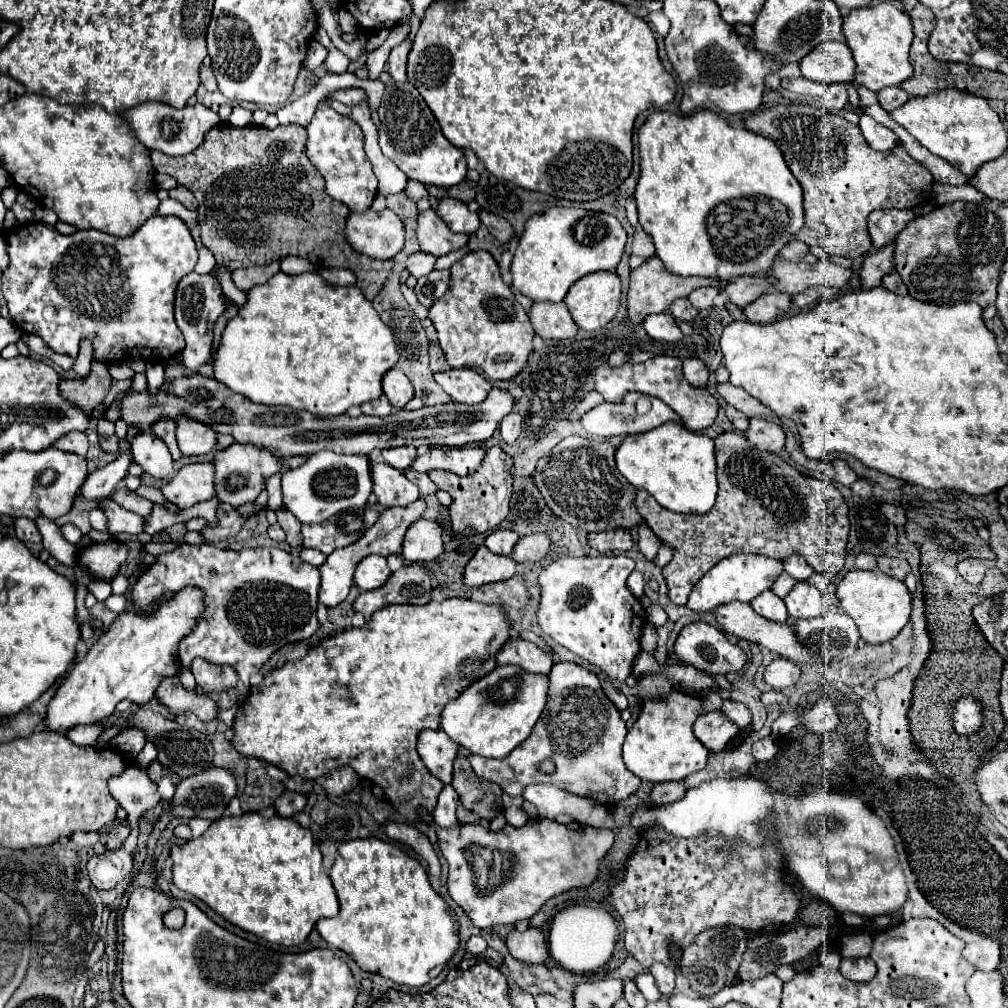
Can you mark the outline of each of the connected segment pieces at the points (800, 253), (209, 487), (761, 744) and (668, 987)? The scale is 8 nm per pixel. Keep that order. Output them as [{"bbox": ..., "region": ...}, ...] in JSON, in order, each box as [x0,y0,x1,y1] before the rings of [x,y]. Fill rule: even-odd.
[{"bbox":[780,241,808,261],"region":[[[788,241],[784,247],[782,247],[782,251],[780,251],[780,257],[784,257],[784,259],[790,259],[790,261],[800,261],[800,259],[804,259],[804,255],[808,253],[808,245],[804,245],[802,241]]]},{"bbox":[162,463,216,507],"region":[[[196,463],[182,467],[174,479],[162,487],[162,493],[170,503],[176,503],[176,507],[190,507],[212,499],[216,495],[214,465]]]},{"bbox":[752,736,778,761],"region":[[[767,736],[766,739],[762,739],[762,741],[756,741],[754,747],[752,747],[752,753],[754,753],[754,759],[756,759],[756,761],[770,761],[770,759],[776,755],[777,751],[778,745],[772,736]]]},{"bbox":[650,963,676,997],"region":[[[656,963],[656,965],[650,967],[650,973],[654,975],[660,993],[662,993],[664,997],[672,995],[672,991],[674,991],[674,977],[676,977],[676,975],[674,975],[674,969],[668,967],[668,965],[664,965],[664,963]]]}]

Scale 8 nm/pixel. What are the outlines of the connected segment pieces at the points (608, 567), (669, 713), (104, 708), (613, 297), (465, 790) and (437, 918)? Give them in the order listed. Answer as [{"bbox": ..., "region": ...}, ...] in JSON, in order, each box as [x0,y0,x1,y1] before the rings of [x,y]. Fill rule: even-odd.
[{"bbox":[538,555,646,681],"region":[[[626,555],[616,557],[560,557],[552,561],[546,569],[538,575],[538,589],[540,589],[540,605],[538,605],[538,625],[544,633],[548,633],[554,641],[570,649],[574,655],[590,661],[592,665],[600,667],[610,679],[624,681],[632,673],[632,665],[636,655],[640,653],[640,625],[646,621],[646,613],[638,599],[628,591],[626,577],[634,569],[634,561]]]},{"bbox":[624,689,708,783],"region":[[[670,689],[668,697],[644,699],[636,723],[628,729],[624,741],[624,763],[640,779],[652,783],[682,781],[694,771],[706,767],[708,749],[694,737],[692,725],[704,713],[704,699],[698,695]]]},{"bbox":[46,587,204,731],"region":[[[194,587],[180,589],[152,613],[126,611],[118,615],[58,687],[48,705],[46,727],[50,731],[66,731],[76,725],[92,725],[108,717],[122,699],[146,705],[154,697],[160,681],[176,675],[178,643],[192,633],[200,617],[204,617],[204,591]]]},{"bbox":[564,271,620,331],"region":[[[596,271],[576,281],[566,293],[564,303],[580,329],[596,331],[616,317],[620,295],[620,277],[612,271]]]},{"bbox":[452,755,502,821],"region":[[[456,755],[452,787],[458,791],[466,809],[474,811],[480,819],[492,821],[502,811],[502,789],[474,775],[468,757]]]},{"bbox":[316,837,458,987],"region":[[[376,837],[346,841],[338,847],[336,861],[330,869],[330,879],[340,901],[340,913],[336,917],[320,919],[316,923],[322,939],[344,953],[348,953],[360,969],[378,973],[394,983],[408,987],[422,987],[438,973],[430,973],[434,967],[446,965],[458,949],[458,923],[450,905],[430,887],[424,867],[398,849],[392,843],[384,843]]]}]

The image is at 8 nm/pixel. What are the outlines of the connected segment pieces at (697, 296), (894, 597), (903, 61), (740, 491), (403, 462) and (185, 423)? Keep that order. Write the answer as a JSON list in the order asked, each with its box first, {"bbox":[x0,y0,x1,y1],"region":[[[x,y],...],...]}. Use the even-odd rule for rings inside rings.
[{"bbox":[688,287,718,309],"region":[[[700,287],[700,289],[692,291],[688,295],[688,299],[696,309],[708,309],[708,307],[712,307],[712,301],[716,295],[718,295],[716,287]]]},{"bbox":[836,571,910,645],"region":[[[848,571],[838,583],[836,597],[842,609],[854,619],[860,637],[870,645],[880,645],[894,639],[910,617],[910,593],[902,581],[896,581],[880,571]]]},{"bbox":[844,1,914,91],"region":[[[884,1],[876,7],[862,7],[852,9],[844,15],[844,35],[846,45],[852,51],[852,57],[856,61],[856,75],[854,85],[864,85],[872,91],[880,91],[884,87],[900,85],[908,77],[912,77],[912,67],[908,63],[908,51],[914,39],[912,33],[912,21],[910,17],[896,9],[892,3]]]},{"bbox":[636,433,850,605],"region":[[[722,433],[714,443],[718,497],[708,513],[672,513],[660,507],[646,491],[636,493],[638,513],[654,535],[674,551],[672,561],[662,569],[672,603],[686,605],[694,585],[716,563],[736,553],[754,553],[776,561],[800,555],[816,571],[840,573],[850,531],[848,505],[840,491],[828,481],[800,475],[776,453],[758,451],[742,433]],[[820,511],[836,517],[820,519]]]},{"bbox":[382,447,416,471],"region":[[[400,447],[400,449],[384,449],[382,457],[386,463],[390,463],[392,467],[404,471],[408,469],[414,459],[416,459],[416,447]]]},{"bbox":[176,419,216,455],"region":[[[188,419],[178,421],[176,439],[182,455],[206,455],[216,447],[216,431]]]}]

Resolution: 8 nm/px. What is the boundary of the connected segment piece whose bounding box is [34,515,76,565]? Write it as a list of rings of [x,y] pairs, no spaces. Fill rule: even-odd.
[[[36,517],[34,519],[40,535],[42,535],[42,543],[44,543],[44,549],[62,565],[74,565],[76,563],[76,547],[70,545],[62,535],[60,535],[60,529],[58,525],[48,519],[48,517]]]

